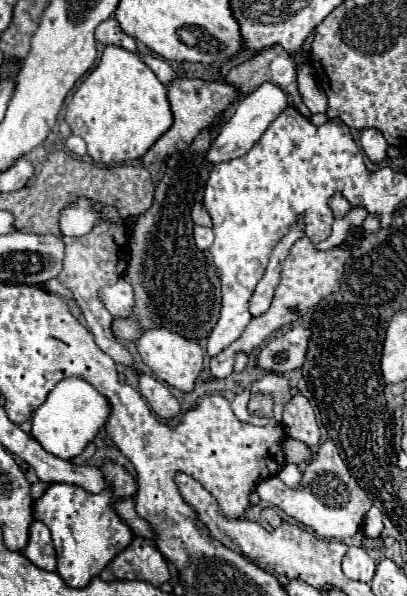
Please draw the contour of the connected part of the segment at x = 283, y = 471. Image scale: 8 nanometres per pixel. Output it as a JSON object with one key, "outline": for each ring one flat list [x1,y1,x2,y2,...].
{"outline":[[288,464,288,466,282,466,282,468,280,468,278,478,280,478,286,486,298,486,298,482,300,482,300,478,302,478,302,472,298,470,296,464]]}

